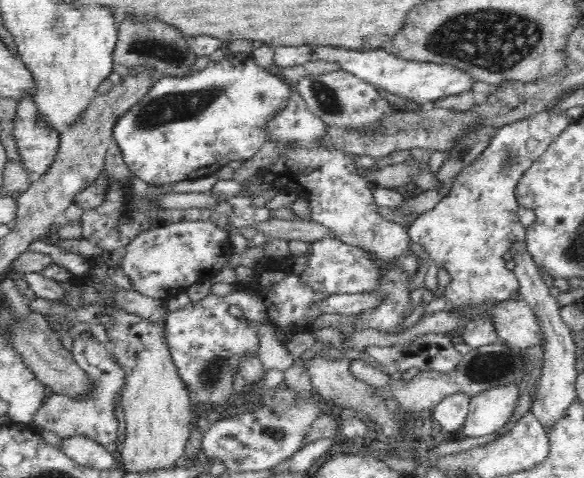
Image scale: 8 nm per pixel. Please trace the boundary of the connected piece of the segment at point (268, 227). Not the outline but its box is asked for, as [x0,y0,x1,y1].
[255,220,335,244]

